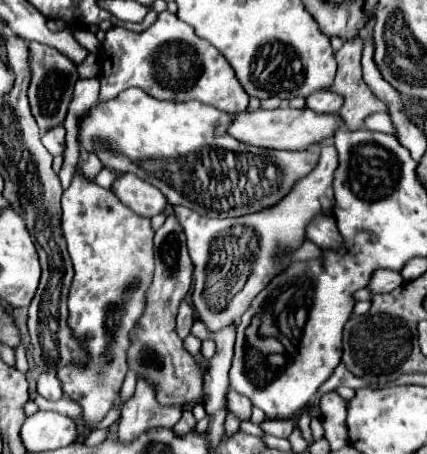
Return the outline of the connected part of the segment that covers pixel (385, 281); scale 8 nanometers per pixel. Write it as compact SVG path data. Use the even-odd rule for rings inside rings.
M379 268L379 270L373 272L367 290L373 292L373 294L377 294L377 292L391 292L391 290L395 290L401 284L403 284L403 276L399 272Z

